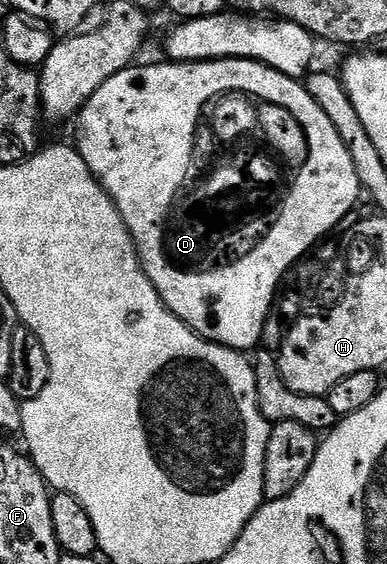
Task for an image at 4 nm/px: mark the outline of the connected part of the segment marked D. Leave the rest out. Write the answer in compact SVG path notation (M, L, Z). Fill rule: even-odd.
M200 60L196 64L163 63L144 64L141 68L129 66L111 76L106 82L102 82L102 86L98 86L98 90L78 113L78 119L75 121L77 124L74 147L82 154L86 166L96 175L96 181L108 191L116 204L116 209L122 214L128 232L132 235L132 242L136 245L136 252L140 255L144 272L150 278L154 290L158 290L165 306L187 328L193 328L202 339L233 348L235 352L248 354L257 347L255 344L264 336L264 323L268 320L268 311L271 308L273 311L274 301L277 299L278 289L284 277L292 271L296 261L308 255L337 227L335 224L355 206L356 199L362 196L358 174L354 174L354 162L350 162L350 154L342 138L338 138L338 130L334 130L330 118L322 114L322 106L318 106L318 102L310 98L305 85L299 79L267 68L257 60ZM216 92L287 92L294 99L286 108L288 118L284 120L284 124L278 122L280 136L267 136L262 150L244 150L248 152L217 150L213 156L188 156L188 148L192 148L192 124L196 124L196 108L200 108L200 104L204 104L208 96L216 96ZM290 112L296 112L296 116L300 116L304 124L294 124Z

